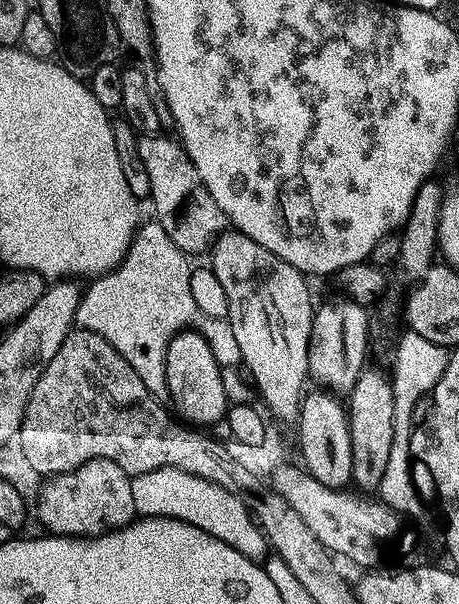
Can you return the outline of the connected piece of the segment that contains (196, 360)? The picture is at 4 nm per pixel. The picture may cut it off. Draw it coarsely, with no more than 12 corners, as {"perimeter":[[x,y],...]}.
{"perimeter":[[200,333],[168,342],[164,381],[177,419],[225,417],[222,369]]}

